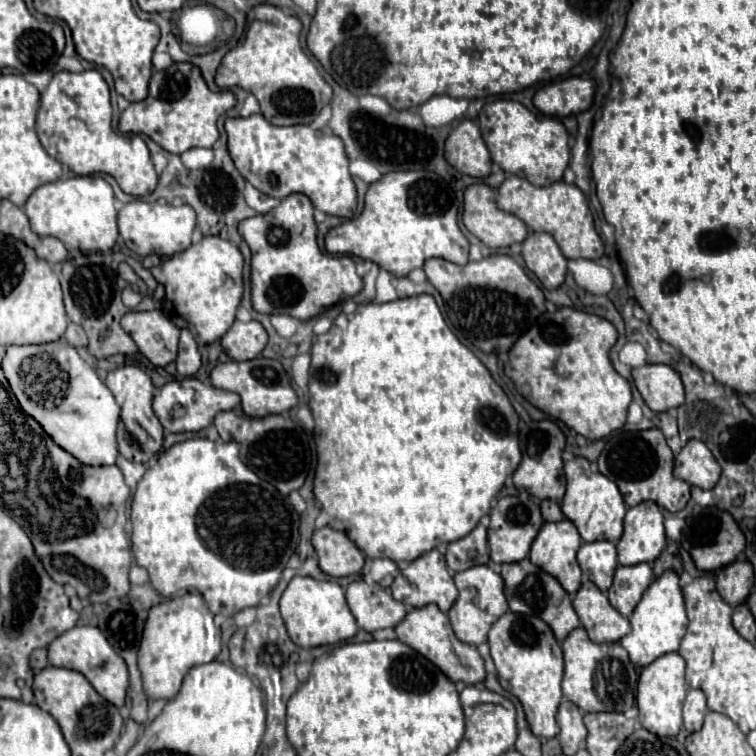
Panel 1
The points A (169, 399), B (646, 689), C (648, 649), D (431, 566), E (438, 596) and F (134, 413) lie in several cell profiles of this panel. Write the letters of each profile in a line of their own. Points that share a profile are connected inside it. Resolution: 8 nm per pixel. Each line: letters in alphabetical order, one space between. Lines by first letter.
A
B
C
D E
F

